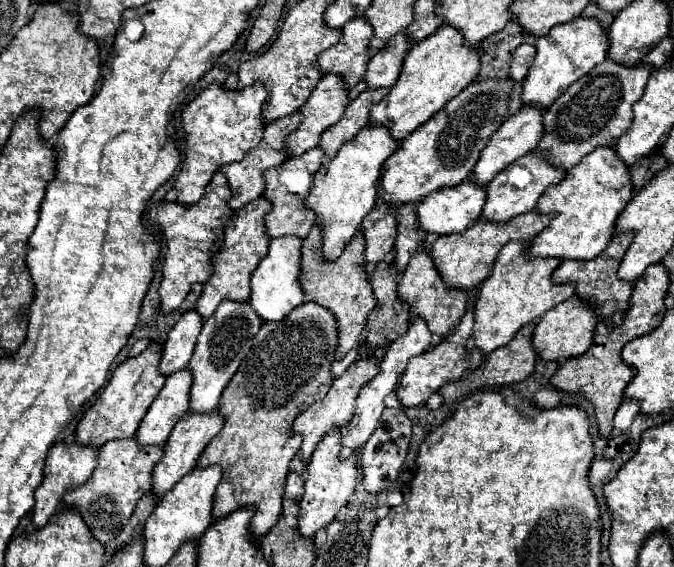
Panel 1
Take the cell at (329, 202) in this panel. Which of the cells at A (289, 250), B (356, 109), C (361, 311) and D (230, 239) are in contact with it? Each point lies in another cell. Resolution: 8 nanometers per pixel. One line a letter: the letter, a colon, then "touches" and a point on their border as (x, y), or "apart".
A: apart
B: touches (345, 143)
C: touches (320, 245)
D: apart

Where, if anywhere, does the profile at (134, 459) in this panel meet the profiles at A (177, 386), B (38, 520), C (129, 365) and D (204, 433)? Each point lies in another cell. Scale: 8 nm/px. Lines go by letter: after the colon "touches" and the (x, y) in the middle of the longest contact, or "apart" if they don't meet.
A: touches (146, 446)
B: touches (84, 482)
C: touches (116, 439)
D: touches (154, 468)

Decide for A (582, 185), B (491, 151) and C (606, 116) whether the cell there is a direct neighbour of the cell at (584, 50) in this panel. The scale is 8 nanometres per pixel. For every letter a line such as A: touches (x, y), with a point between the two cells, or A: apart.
A: apart
B: touches (534, 105)
C: touches (575, 81)

